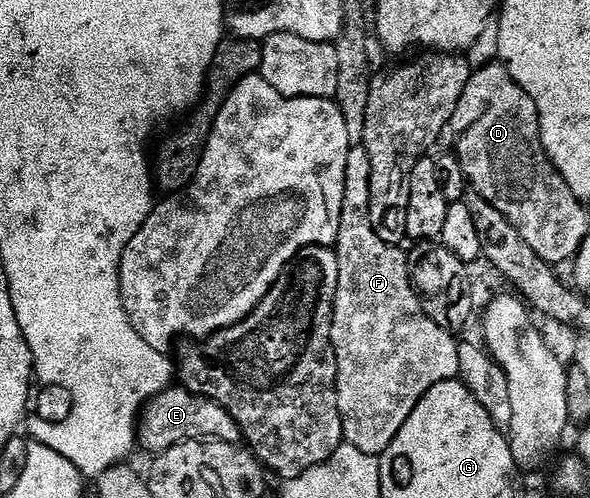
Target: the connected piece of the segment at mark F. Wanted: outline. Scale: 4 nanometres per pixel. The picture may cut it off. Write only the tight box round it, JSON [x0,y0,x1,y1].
[332,145,459,456]

